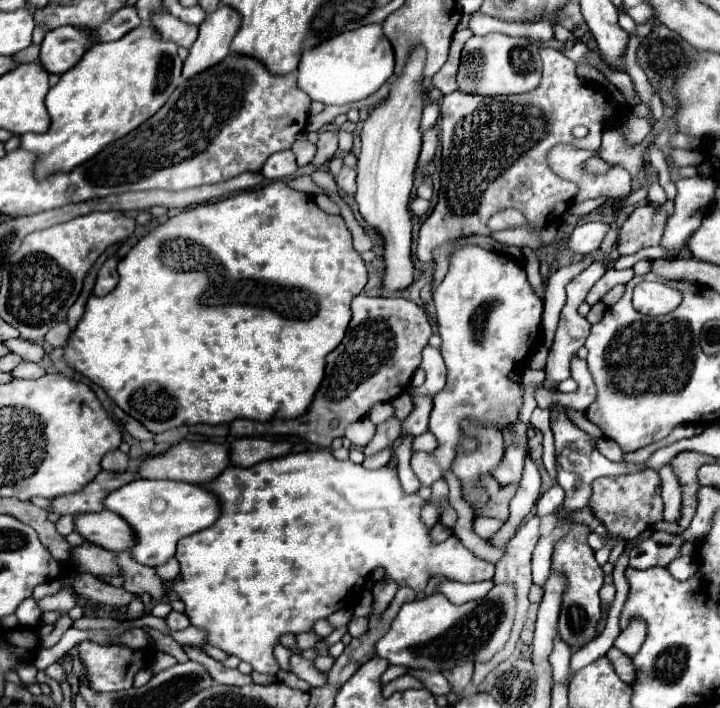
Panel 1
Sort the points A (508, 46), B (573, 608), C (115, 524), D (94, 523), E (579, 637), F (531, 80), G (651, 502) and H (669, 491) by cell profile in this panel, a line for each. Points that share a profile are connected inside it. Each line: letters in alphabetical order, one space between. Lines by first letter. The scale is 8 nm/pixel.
A F
B E
C D
G
H

